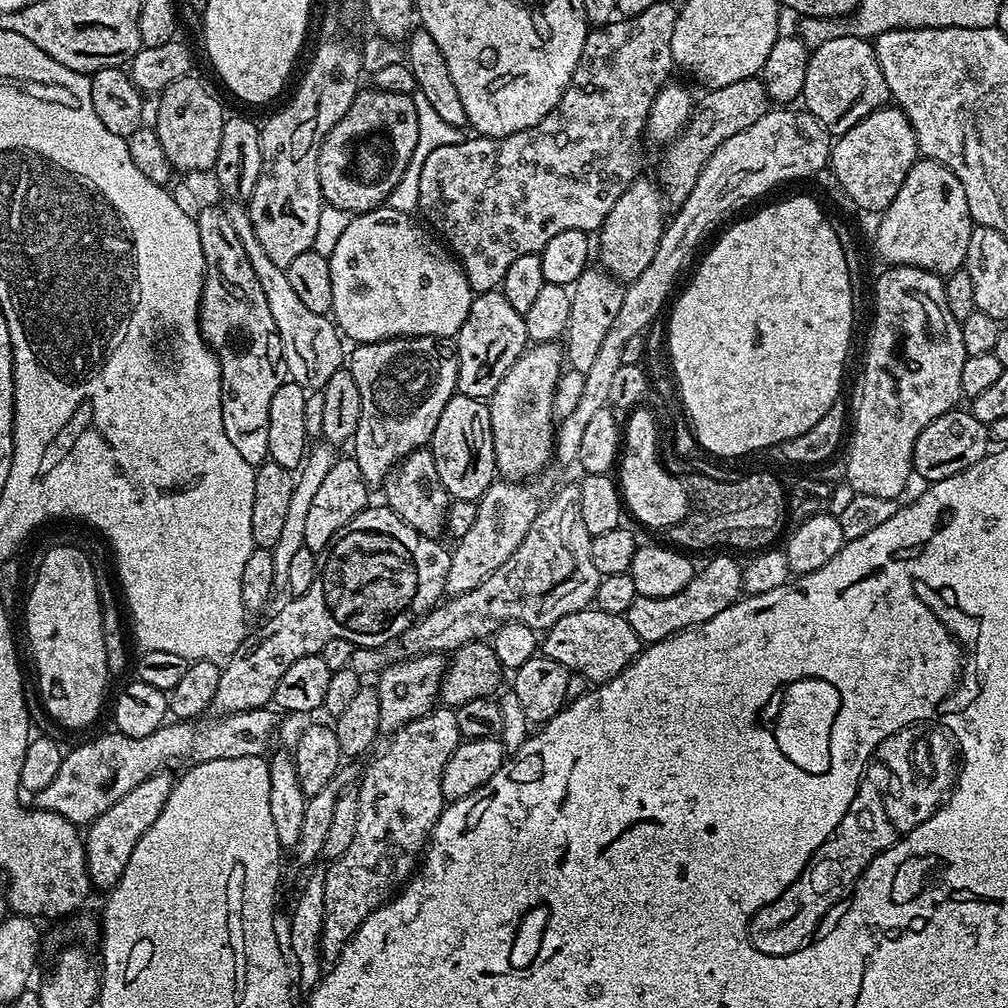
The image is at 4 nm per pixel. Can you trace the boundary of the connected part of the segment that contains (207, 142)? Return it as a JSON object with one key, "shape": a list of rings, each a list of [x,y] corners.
{"shape":[[[189,74],[183,76],[182,78],[178,78],[178,82],[170,82],[170,86],[166,86],[163,92],[159,93],[157,100],[160,101],[158,101],[156,104],[156,121],[154,121],[154,127],[156,129],[156,133],[158,134],[158,142],[162,142],[162,150],[166,150],[166,158],[170,158],[173,169],[175,169],[177,173],[204,172],[207,170],[207,168],[208,171],[215,169],[216,159],[218,158],[218,150],[222,146],[222,126],[224,125],[224,121],[226,119],[226,111],[224,112],[223,106],[220,105],[219,98],[216,97],[215,94],[203,84],[202,81],[195,80],[194,77],[195,75]]]}

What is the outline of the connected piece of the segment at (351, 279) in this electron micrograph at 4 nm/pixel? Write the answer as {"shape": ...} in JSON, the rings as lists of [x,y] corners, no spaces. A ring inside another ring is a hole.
{"shape":[[[381,206],[372,212],[361,212],[353,215],[348,221],[346,230],[342,230],[342,238],[338,238],[338,246],[334,246],[332,252],[327,253],[328,265],[330,266],[330,282],[334,286],[334,302],[332,303],[331,315],[334,323],[347,339],[352,339],[356,344],[373,344],[379,340],[394,340],[405,336],[434,336],[437,338],[452,338],[459,332],[462,322],[470,314],[473,291],[468,285],[468,279],[464,269],[460,267],[451,251],[431,231],[426,232],[412,221],[413,217],[407,212],[399,212],[391,206]]]}

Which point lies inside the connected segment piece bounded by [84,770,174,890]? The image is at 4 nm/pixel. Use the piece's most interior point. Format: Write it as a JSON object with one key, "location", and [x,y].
{"location":[110,839]}

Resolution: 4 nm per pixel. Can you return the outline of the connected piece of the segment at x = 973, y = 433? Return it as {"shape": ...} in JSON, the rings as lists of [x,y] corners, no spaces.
{"shape":[[[953,410],[934,418],[922,434],[918,434],[918,442],[914,442],[912,455],[912,471],[917,477],[921,476],[924,482],[950,478],[978,462],[990,451],[988,426],[978,422],[971,410]]]}

